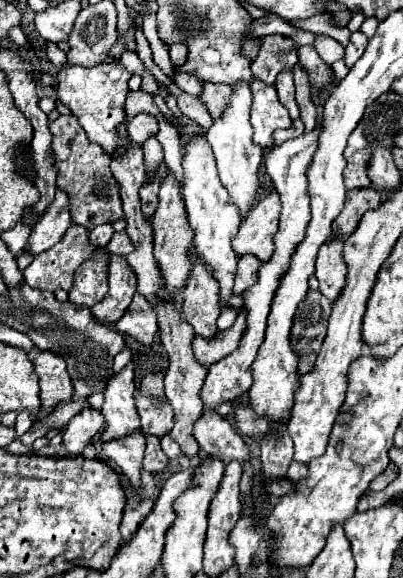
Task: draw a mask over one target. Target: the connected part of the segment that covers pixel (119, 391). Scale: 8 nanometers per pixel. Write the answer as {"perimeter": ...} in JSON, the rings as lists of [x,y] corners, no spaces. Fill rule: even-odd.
{"perimeter":[[[126,365],[120,373],[110,379],[110,385],[104,391],[102,415],[106,427],[100,433],[100,441],[112,441],[126,435],[132,435],[140,429],[140,417],[134,405],[134,371],[132,365]]]}

